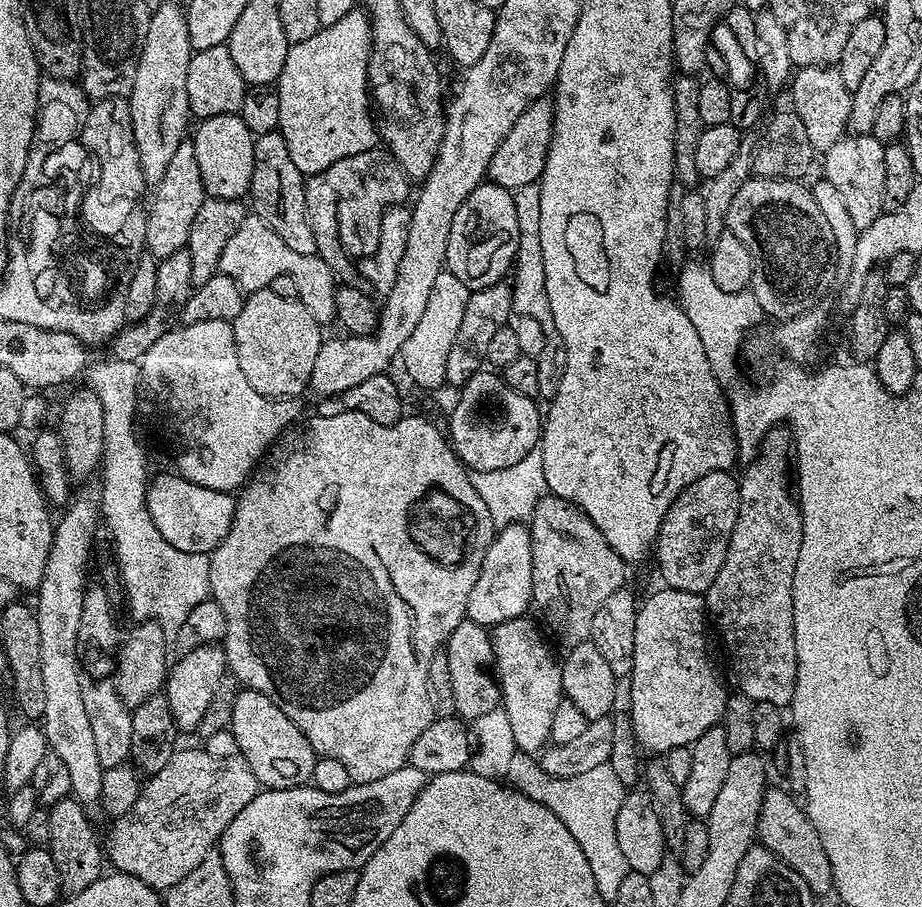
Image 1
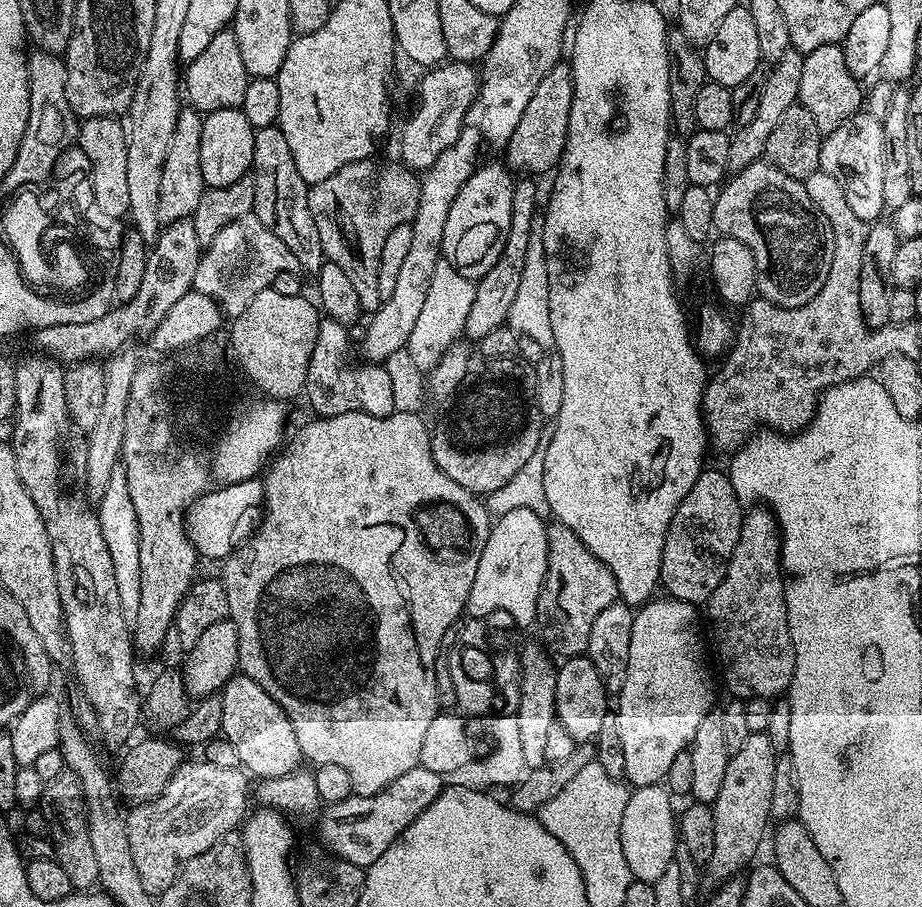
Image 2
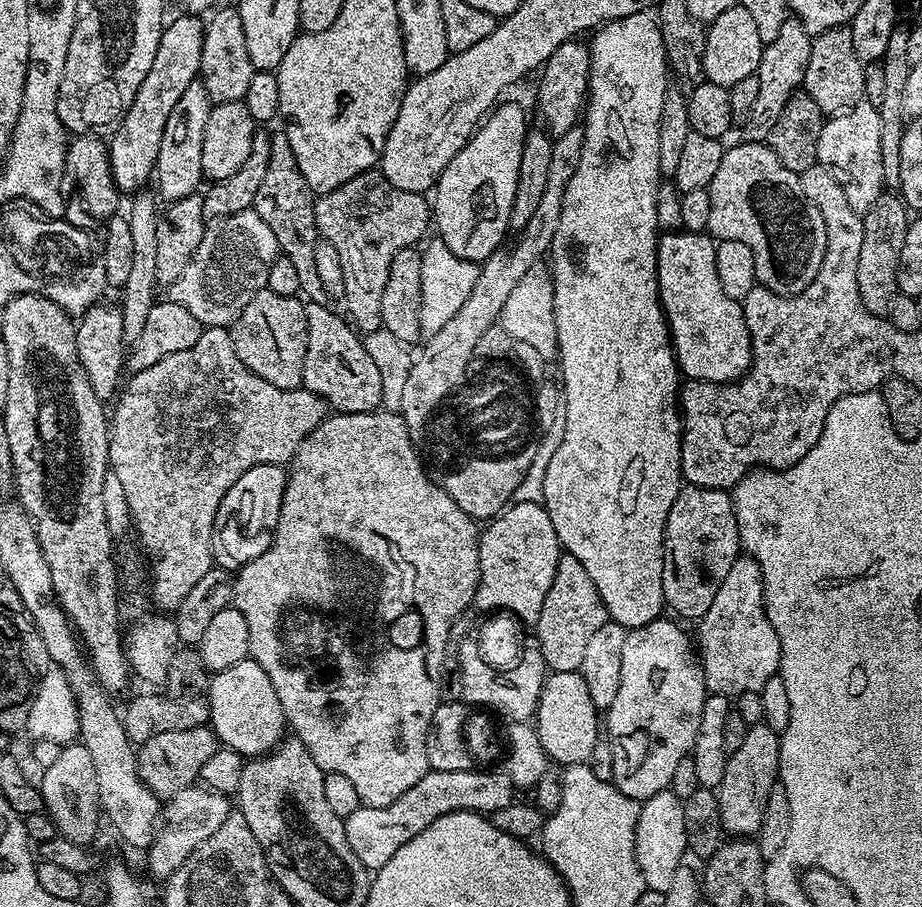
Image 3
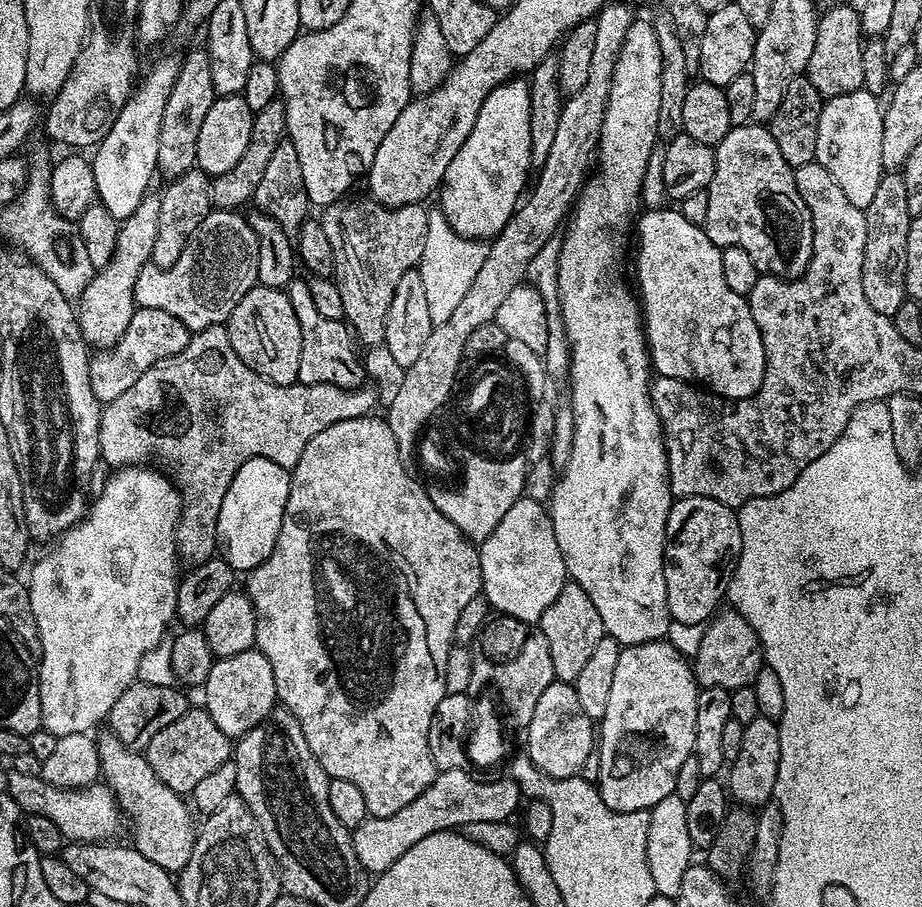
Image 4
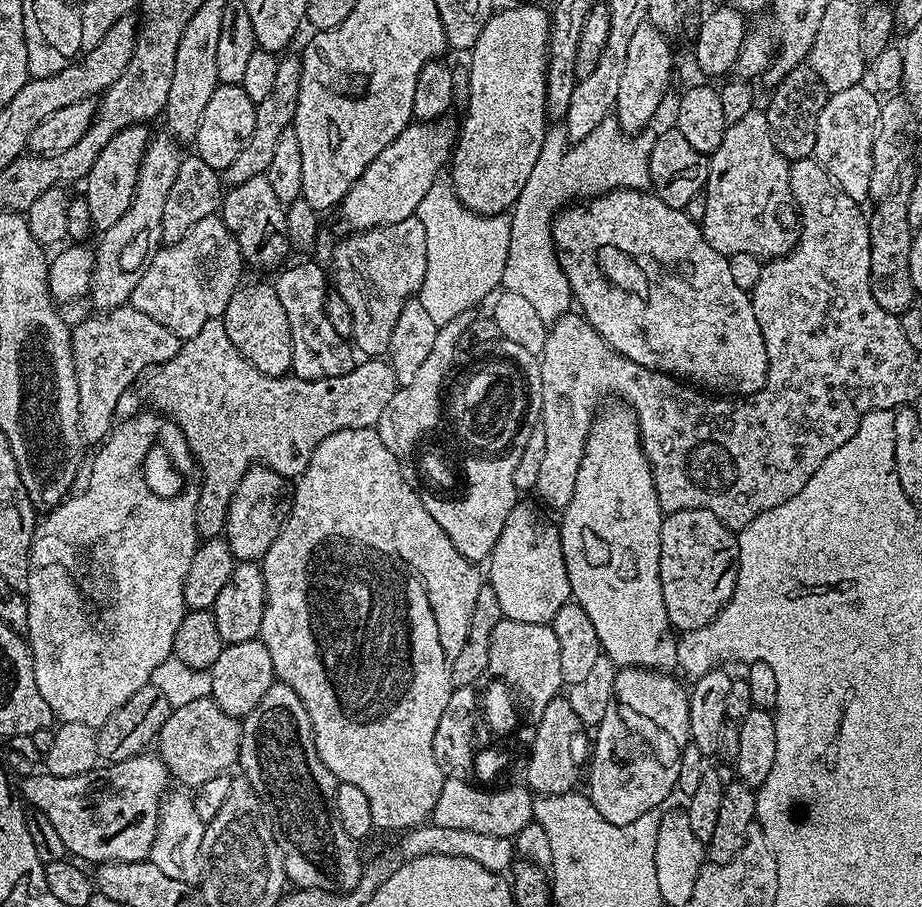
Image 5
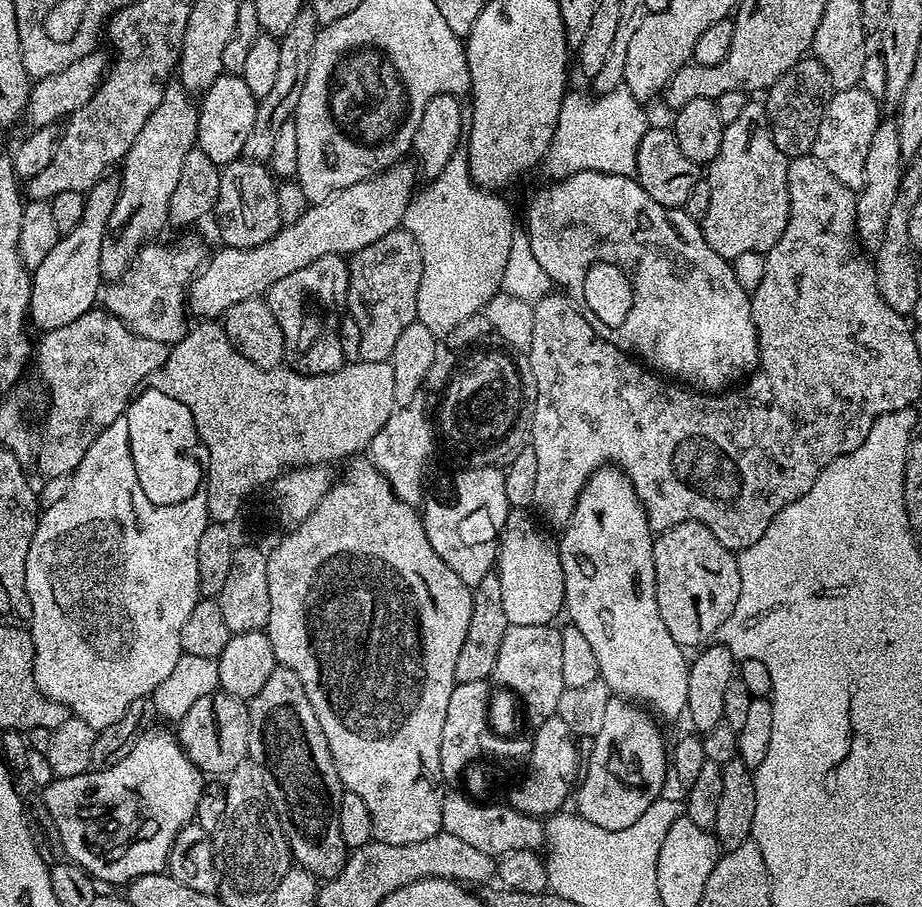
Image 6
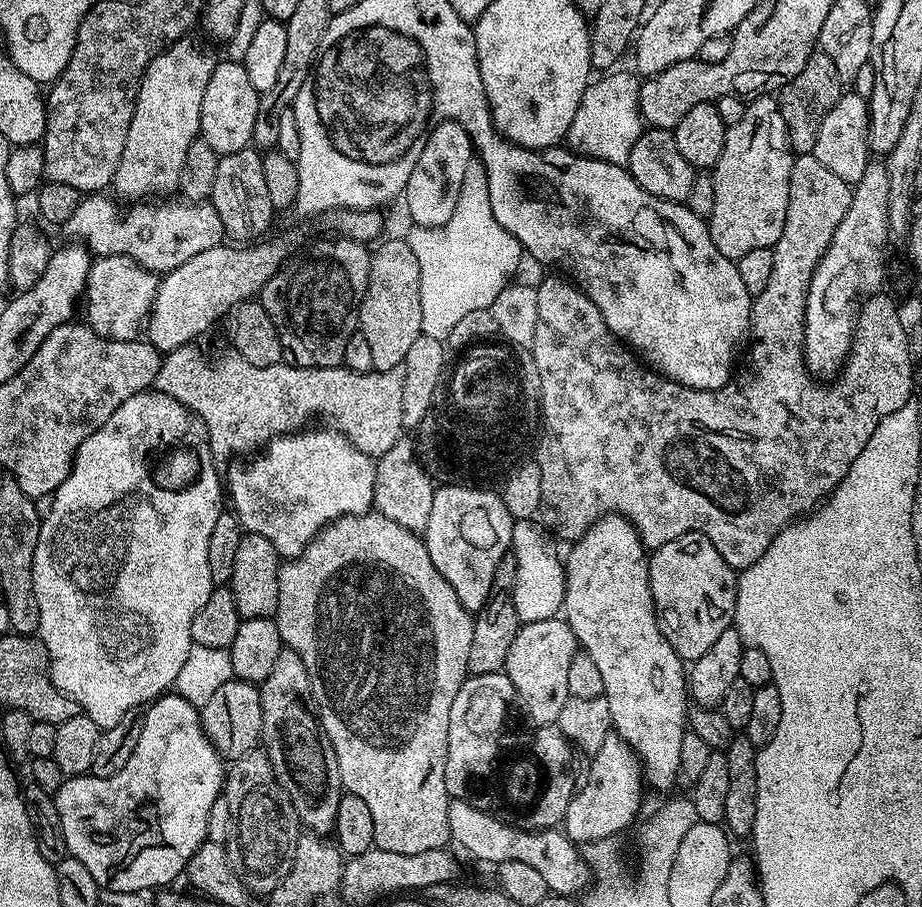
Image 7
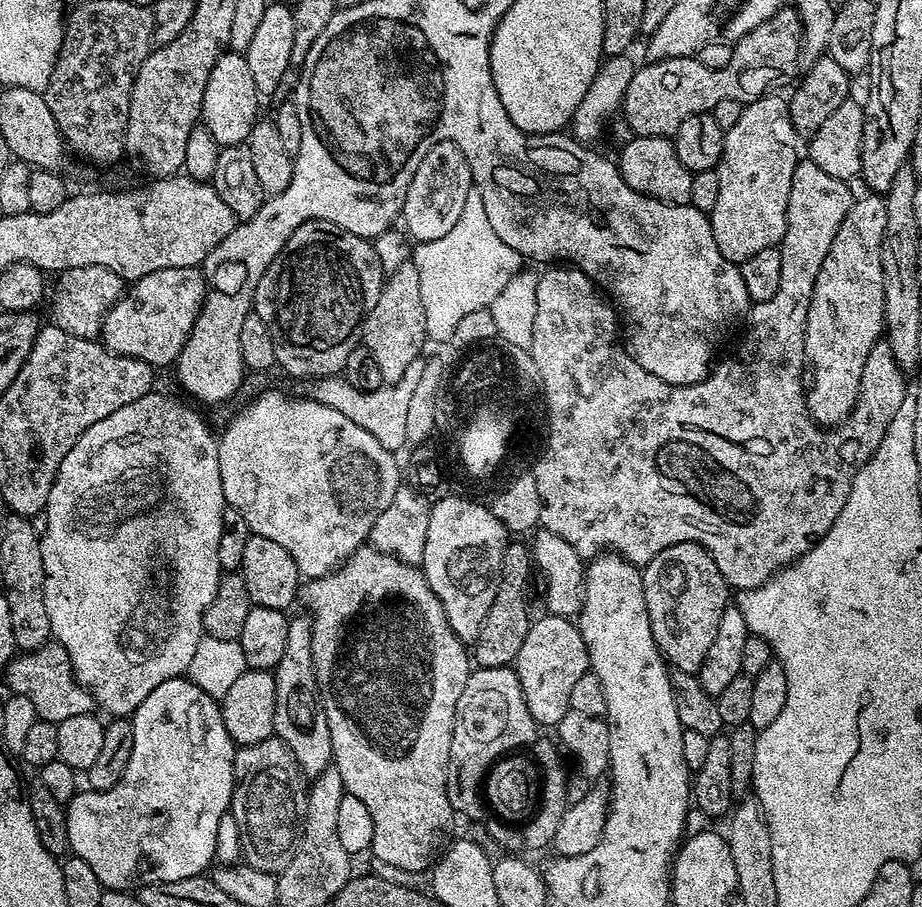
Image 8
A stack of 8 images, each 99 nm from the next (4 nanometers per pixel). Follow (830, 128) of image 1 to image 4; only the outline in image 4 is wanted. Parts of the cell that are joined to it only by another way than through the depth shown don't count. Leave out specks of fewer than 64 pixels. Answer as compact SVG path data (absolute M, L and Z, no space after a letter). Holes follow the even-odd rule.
M836 4L819 13L818 38L814 42L814 54L810 54L806 77L823 98L850 94L864 87L862 78L862 33L860 13L848 4Z

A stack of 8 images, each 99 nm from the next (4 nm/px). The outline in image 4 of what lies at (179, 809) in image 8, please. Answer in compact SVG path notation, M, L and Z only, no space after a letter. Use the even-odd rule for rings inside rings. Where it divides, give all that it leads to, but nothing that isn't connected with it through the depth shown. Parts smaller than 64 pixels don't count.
M12 770L8 772L8 792L20 807L21 813L50 818L50 822L62 830L65 841L99 844L115 841L119 837L116 835L120 832L120 820L122 824L120 803L103 782L89 784L87 788L59 788L46 782L41 775L22 774Z

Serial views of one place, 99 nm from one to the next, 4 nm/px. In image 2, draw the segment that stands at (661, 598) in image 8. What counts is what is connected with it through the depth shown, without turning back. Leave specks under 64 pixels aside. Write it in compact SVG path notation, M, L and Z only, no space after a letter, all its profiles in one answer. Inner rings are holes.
M727 471L701 472L694 486L690 486L690 494L686 494L686 498L682 498L676 507L668 533L664 536L660 584L671 599L697 606L707 605L726 574L744 514L745 509L738 494L734 494Z

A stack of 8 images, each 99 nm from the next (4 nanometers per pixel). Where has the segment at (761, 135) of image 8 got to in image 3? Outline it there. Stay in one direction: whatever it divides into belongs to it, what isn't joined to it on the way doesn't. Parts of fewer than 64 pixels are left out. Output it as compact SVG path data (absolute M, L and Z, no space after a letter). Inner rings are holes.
M739 142L731 148L725 147L724 157L718 165L714 178L708 184L710 194L710 222L707 231L717 241L737 240L746 242L754 253L756 283L761 288L769 288L779 296L802 294L818 270L822 270L822 258L826 254L826 222L810 198L802 190L799 175L792 173L779 161L778 154L767 142Z

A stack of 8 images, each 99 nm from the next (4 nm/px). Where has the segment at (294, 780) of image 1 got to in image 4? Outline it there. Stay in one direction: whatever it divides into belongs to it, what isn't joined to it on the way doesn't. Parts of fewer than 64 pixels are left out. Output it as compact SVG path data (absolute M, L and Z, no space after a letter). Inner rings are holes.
M255 647L242 654L213 659L210 674L202 685L203 692L204 711L210 714L210 718L214 718L218 730L230 738L244 736L254 726L262 723L278 704L274 670L270 670L270 662L266 662L266 658Z

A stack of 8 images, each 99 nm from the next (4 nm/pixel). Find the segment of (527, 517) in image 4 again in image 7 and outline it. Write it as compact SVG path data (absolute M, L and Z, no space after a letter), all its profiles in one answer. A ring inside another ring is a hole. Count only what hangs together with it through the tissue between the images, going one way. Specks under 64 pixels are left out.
M535 519L517 520L512 525L512 547L510 554L516 563L512 583L512 601L521 621L542 622L551 616L559 617L564 607L565 561L548 545L545 529Z

